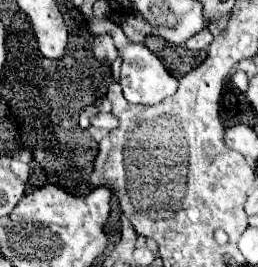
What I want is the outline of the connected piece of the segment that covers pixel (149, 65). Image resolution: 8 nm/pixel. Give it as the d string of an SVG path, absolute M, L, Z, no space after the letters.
M92 19L88 22L88 27L94 35L110 35L116 43L116 47L120 49L122 53L122 71L120 71L120 85L122 85L122 93L124 93L124 99L128 103L134 103L134 105L156 105L160 103L162 99L170 97L176 93L176 87L178 87L178 81L164 69L162 61L148 51L146 45L140 45L140 43L128 43L128 39L124 37L120 25L112 23L110 19Z

